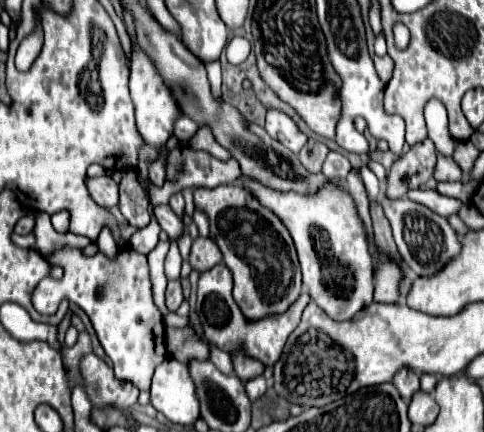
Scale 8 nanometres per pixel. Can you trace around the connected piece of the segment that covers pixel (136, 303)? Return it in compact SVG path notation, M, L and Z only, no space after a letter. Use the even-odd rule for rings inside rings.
M62 247L46 255L52 267L64 267L62 279L45 277L34 289L34 307L44 315L52 315L57 311L60 301L66 297L68 301L82 307L96 335L106 351L106 355L114 363L114 373L122 381L134 383L140 391L150 389L150 379L154 369L168 357L164 345L164 319L158 307L152 301L150 279L148 279L148 263L146 255L131 248L123 249L116 257L106 257L104 253L96 253L94 257L86 257L82 249ZM102 287L102 299L98 299L96 291Z

